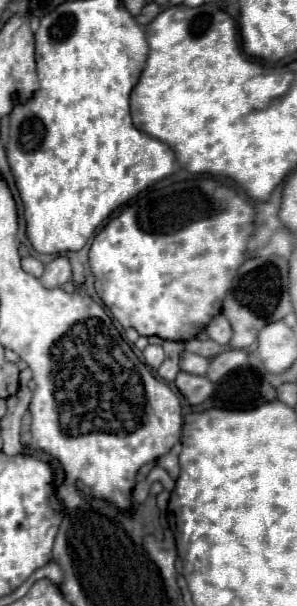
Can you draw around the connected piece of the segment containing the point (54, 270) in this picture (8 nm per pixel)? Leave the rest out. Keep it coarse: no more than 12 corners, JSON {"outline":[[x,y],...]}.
{"outline":[[62,255],[48,263],[42,285],[62,287],[72,279],[70,261]]}

